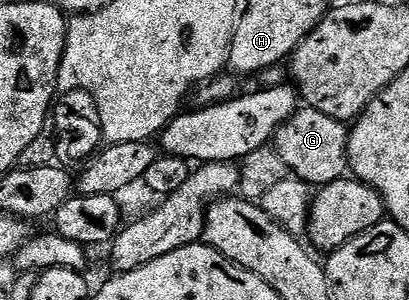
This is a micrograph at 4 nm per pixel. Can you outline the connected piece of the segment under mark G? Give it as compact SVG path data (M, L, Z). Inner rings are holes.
M302 106L287 124L278 128L272 144L293 175L311 186L321 186L347 175L349 141L350 128L343 121L328 118L328 114L320 114L320 110L315 108Z

